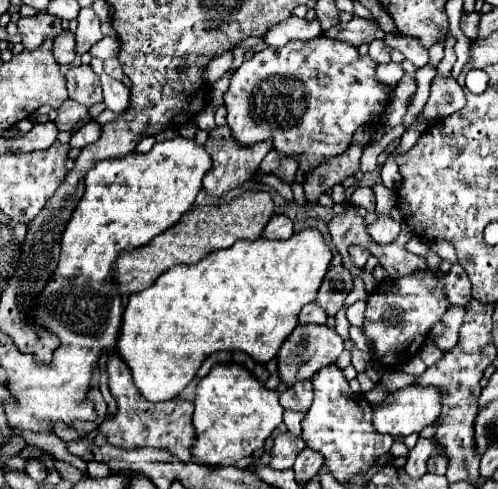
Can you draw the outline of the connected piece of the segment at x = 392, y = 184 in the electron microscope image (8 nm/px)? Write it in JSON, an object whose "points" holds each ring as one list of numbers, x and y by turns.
{"points":[[389,154,387,162,383,164,383,168,381,168,381,178,383,178,383,186,387,186,387,188,391,188,391,190,397,190,397,186,399,186,399,182,401,182,401,174,399,174,399,170,397,170,395,156,393,156,393,154]]}

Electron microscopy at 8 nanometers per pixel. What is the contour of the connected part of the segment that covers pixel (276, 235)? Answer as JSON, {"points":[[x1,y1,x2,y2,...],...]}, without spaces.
{"points":[[273,216,261,236,267,240,287,240,293,236,293,222,287,216]]}

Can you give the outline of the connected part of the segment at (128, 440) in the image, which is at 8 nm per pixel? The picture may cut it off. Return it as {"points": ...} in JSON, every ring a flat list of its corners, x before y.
{"points":[[111,354,107,362,107,374,109,374,109,390,111,396,117,400,117,414,113,420,103,422,99,426,99,432,107,436,109,444,121,446,121,448,165,448,179,460,189,460,191,458,191,444,193,444,193,424,191,424,191,414,193,414,193,404,185,400,167,400,167,402,147,402,135,388,131,372,127,364,117,356]]}

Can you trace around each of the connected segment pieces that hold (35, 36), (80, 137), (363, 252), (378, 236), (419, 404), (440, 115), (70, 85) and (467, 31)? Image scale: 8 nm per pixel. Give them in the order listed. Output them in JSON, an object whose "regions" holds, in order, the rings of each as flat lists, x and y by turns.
{"regions":[[[41,12,33,18,21,18,17,22,19,26,19,32,21,32,21,42,25,46,25,50,35,50,43,44,45,38,57,38,61,34,61,20,47,14,47,12]],[[87,122,85,126,81,126,73,136,71,136,71,146,73,148,85,148,93,142,97,142,101,136,101,126,97,122]],[[351,246,351,248,349,248,349,254,351,254,353,262,355,262,359,268,363,268,365,262,367,262,367,258,371,256,371,252,367,252,367,248,363,248,363,246]],[[377,216,377,220,367,226,367,234,377,244,391,244,397,238,399,230,401,230,401,224,391,216]],[[407,386,395,390,383,400,383,404,373,406,373,428,381,434,389,436,409,436,419,434,425,426,433,424,441,414,441,394,439,388,423,388,423,386]],[[437,76,431,86,431,96,429,102,425,104,423,112,417,118,427,118,427,120,443,120,451,116,453,112,459,112,465,104,465,94,463,88,457,84,453,76,441,78]],[[91,66,69,68,67,70,67,90,69,90,69,98,77,100,79,104,87,108,103,100,99,76,91,70]],[[473,12,473,14,469,14,469,16,463,16,463,20,461,20,461,30,463,30,463,34,465,34,469,40,477,38,479,20,481,20,481,14,477,14,477,12]]]}

